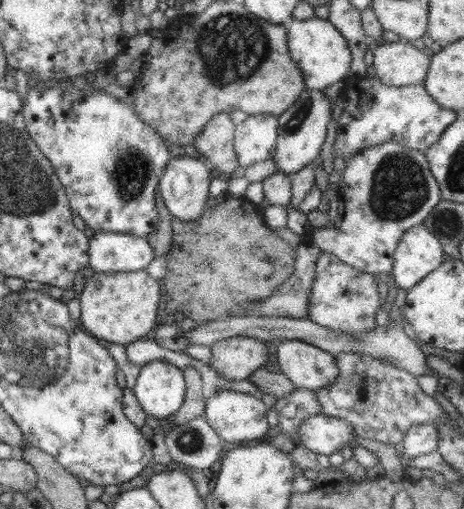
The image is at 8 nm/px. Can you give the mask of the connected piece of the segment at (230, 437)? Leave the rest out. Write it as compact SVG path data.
M220 390L214 392L205 402L205 413L210 427L221 437L226 446L233 446L240 441L262 438L268 431L266 405L261 398L249 393Z

